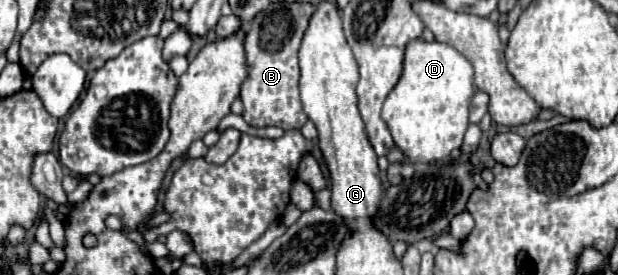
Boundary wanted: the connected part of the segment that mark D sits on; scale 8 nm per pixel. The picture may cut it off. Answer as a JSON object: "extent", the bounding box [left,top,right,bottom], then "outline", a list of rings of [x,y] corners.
{"extent":[381,38,473,164],"outline":[[[419,38],[407,44],[403,74],[389,92],[381,118],[387,122],[395,146],[411,164],[445,160],[451,150],[463,144],[473,92],[473,68],[469,60],[449,44]]]}

